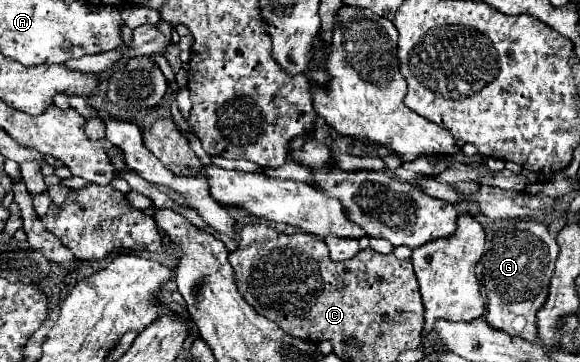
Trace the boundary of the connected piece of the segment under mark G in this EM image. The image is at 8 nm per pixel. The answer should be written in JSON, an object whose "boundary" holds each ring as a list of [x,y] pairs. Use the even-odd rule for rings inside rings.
{"boundary":[[[481,217],[481,223],[487,231],[487,247],[483,255],[485,269],[481,281],[487,295],[487,321],[491,323],[491,327],[497,327],[509,335],[517,335],[529,343],[535,343],[535,313],[541,307],[541,303],[545,303],[549,279],[553,275],[559,251],[555,235],[549,233],[541,221],[531,219],[491,221],[487,217]]]}

